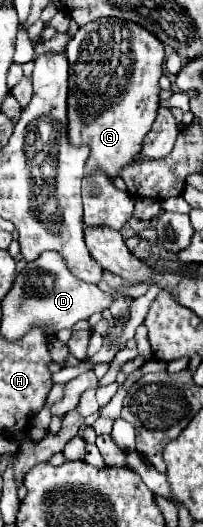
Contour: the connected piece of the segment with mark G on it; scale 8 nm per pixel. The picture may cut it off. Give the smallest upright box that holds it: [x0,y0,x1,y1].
[67,18,165,176]

